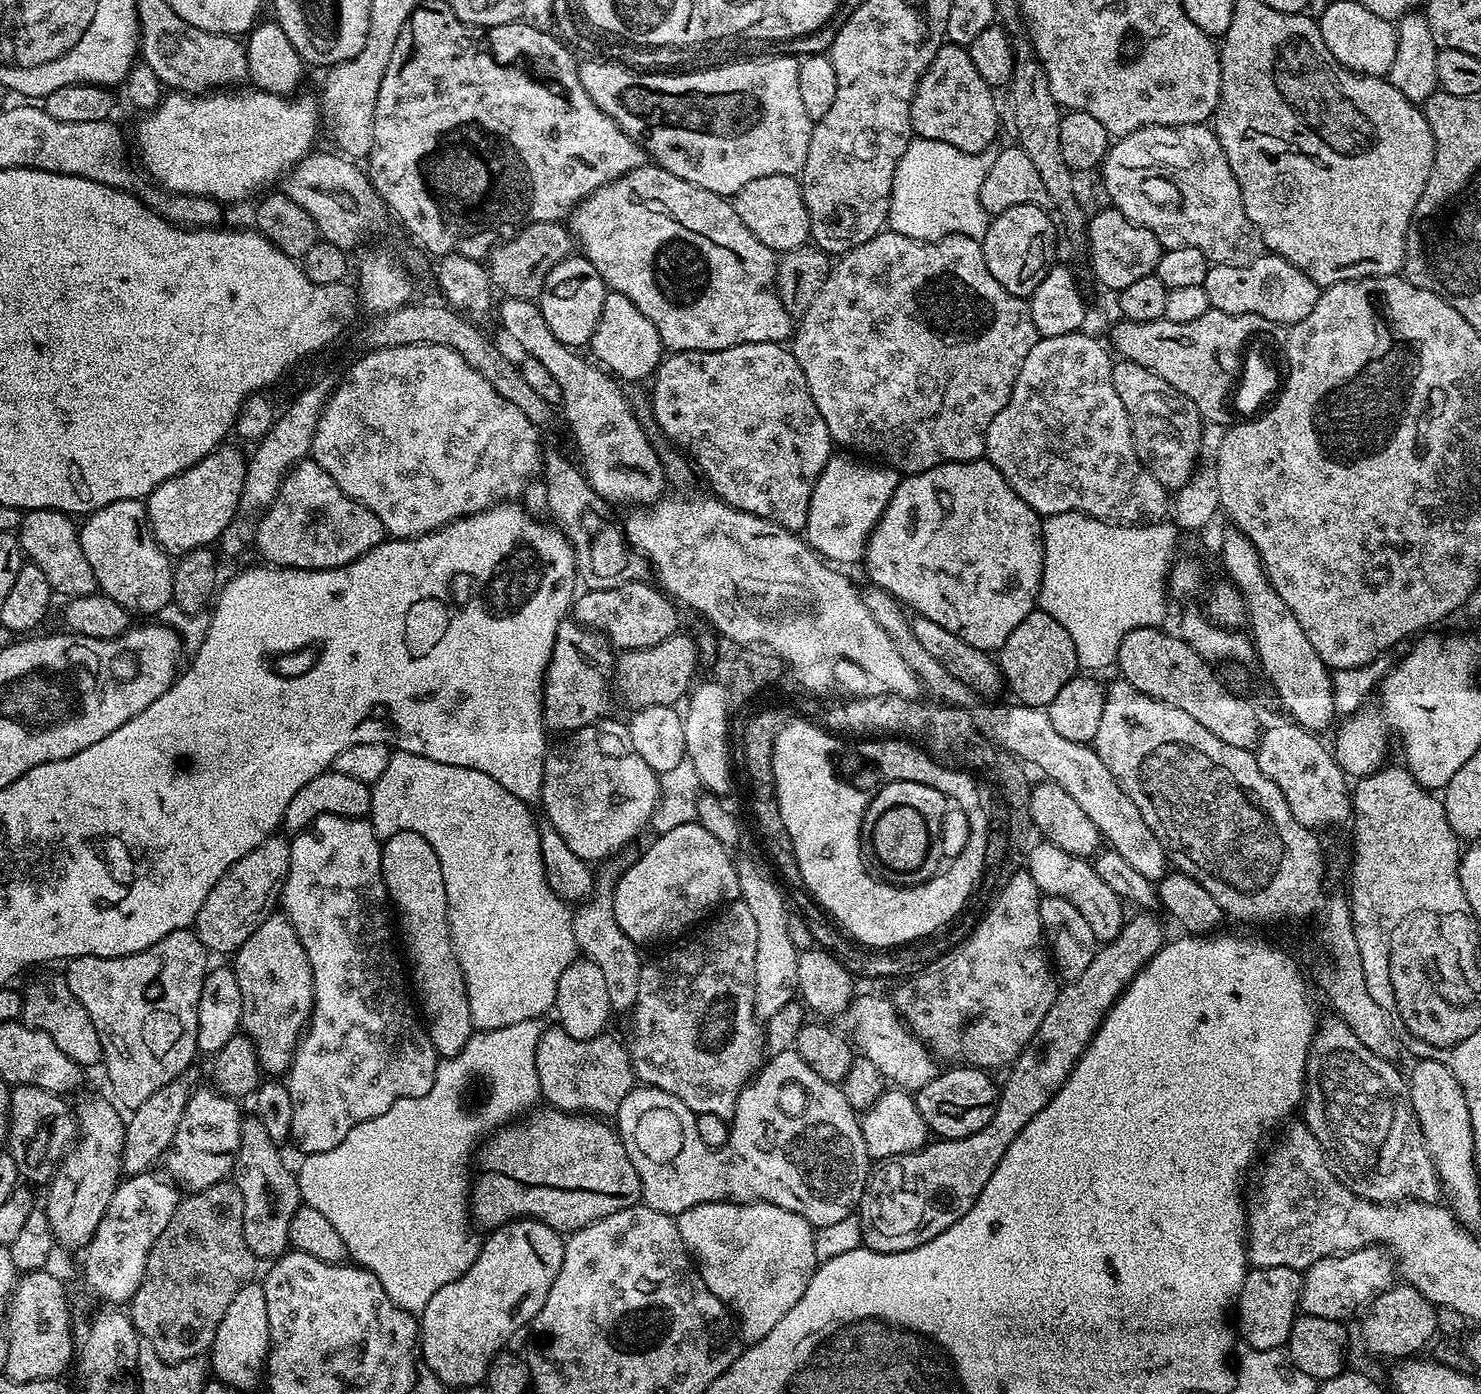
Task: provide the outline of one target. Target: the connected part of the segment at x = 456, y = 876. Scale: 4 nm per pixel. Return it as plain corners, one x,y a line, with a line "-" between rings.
393,751
386,762
386,770
382,770
382,778
371,785
372,807
370,823
377,837
387,838
398,834
402,830
410,830
414,834
422,834
430,846
434,846
434,854
438,854
438,866
442,866
442,886
446,890
446,906
448,907
448,925
452,935
452,950
456,953
456,961
464,975
470,1018
473,1029
489,1032
498,1030
502,1026
512,1026
514,1022
526,1020
540,1020
543,1012
556,1003
558,978
562,978
562,970
570,966
577,959
578,949
574,930
572,929
573,909
548,884
548,874
542,860
542,846
540,845
540,824
532,817
533,809
523,804
517,796
510,794
490,774
482,774
482,770
470,770
466,766
446,766
442,762
434,762
425,756
410,754
409,752

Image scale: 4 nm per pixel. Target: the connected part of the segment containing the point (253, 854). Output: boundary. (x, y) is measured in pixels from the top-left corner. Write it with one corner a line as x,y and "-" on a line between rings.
274,834
263,841
259,847
251,851
250,854
244,855
238,860
215,883
213,890
206,896
205,902
201,910
196,915
196,923
194,931
196,936
204,944
211,953
228,954
235,953
240,946
246,942
247,938
253,934
254,930
262,924
262,922
271,915
272,906
277,905
279,896
283,891
283,885
289,872
289,846
290,842
280,837
280,834

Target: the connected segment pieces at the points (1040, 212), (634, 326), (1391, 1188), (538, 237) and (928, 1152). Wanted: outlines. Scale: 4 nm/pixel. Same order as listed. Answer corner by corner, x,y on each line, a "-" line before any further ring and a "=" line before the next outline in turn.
1023,204
1022,206
1010,206
1010,210
991,217
982,241
986,266
990,270
990,274
994,274
994,278
998,278
998,282
1002,282
1002,286
1006,286
1006,290
1010,290
1010,294
1025,298
1031,297
1038,282
1042,282
1042,278
1046,278
1046,274
1054,266
1055,260
1052,259
1056,256
1056,232
1058,236
1058,228
1053,217
1051,215
1048,217
1048,214
1045,209
1033,204
=
611,290
605,291
602,314
590,341
591,348
591,355
609,373
626,380
644,380
647,376
649,379
662,363
662,345
654,322
650,322
650,318
630,302
630,298
=
1339,1018
1331,1019
1326,1021
1321,1028
1319,1025
1312,1034
1312,1045
1308,1051
1306,1070
1304,1071
1304,1103
1302,1105
1302,1113
1304,1112
1304,1116
1302,1116
1302,1120
1303,1123
1308,1125
1309,1130
1314,1134
1314,1138
1318,1138
1324,1155
1328,1157
1332,1165
1332,1172
1354,1195
1372,1200
1375,1204
1394,1204
1407,1199
1423,1200
1425,1202
1439,1201
1442,1196
1440,1173
1437,1172
1436,1164
1432,1161
1432,1155
1428,1152
1420,1125
1416,1123
1416,1116
1412,1113
1412,1093
1405,1073
1403,1076
1396,1069
1397,1065
1393,1061
1378,1058
1378,1054
1366,1050
1366,1046
1362,1046
1362,1042
1358,1042
1358,1037
1354,1035
1354,1030
1350,1030
1350,1026
1346,1026
1343,1020
=
538,221
525,224
489,251
486,257
488,277
492,280
493,289
500,291
501,288
505,297
535,301
540,295
546,274
550,274
550,270
554,270
558,262
573,255
573,252
574,237
563,223
=
1140,910
1137,916
1129,915
1124,921
1124,929
1116,940
1109,940
1103,946
1097,947
1094,958
1076,980
1067,981
1057,991
1050,1010
1046,1010
1046,1018
1042,1018
1042,1026
1030,1038
1028,1045
1020,1051
1020,1057
1013,1060
1007,1069
1008,1081
1002,1084
996,1102
994,1118
978,1134
970,1134
966,1138
957,1140
933,1139
924,1145
919,1152
907,1152
901,1156
877,1163
868,1173
868,1181
858,1205
858,1219
862,1230
863,1247
881,1252
894,1254
914,1250
942,1234
954,1222
958,1222
978,1202
978,1194
982,1194
982,1186
990,1182
990,1174
994,1174
994,1166
1002,1162
1002,1154
1010,1150
1010,1142
1018,1138
1023,1128
1035,1118
1058,1094
1058,1090
1068,1080
1069,1074
1080,1060
1080,1056
1088,1049
1088,1043
1104,1021
1104,1016
1112,1009
1114,1002
1124,993
1128,984
1143,970
1158,954
1166,943
1164,924
1152,910

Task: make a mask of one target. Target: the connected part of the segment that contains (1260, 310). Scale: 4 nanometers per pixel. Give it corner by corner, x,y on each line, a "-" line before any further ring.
1265,254
1254,262
1239,268
1218,264
1209,267
1204,279
1206,298
1210,298
1210,308
1217,308
1226,314
1258,314
1266,318
1269,325
1284,324
1291,326
1302,322
1310,310
1314,310
1314,302
1318,302
1322,288
1310,277
1302,274
1286,258

